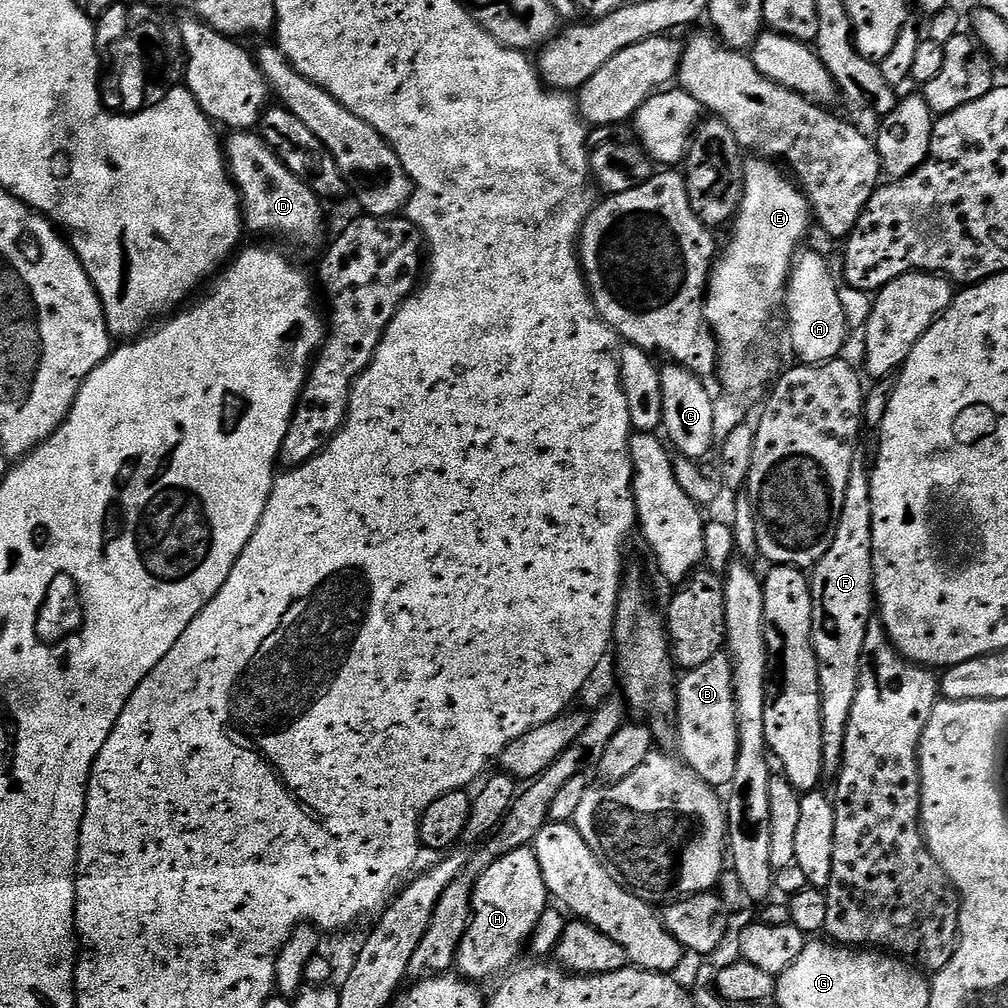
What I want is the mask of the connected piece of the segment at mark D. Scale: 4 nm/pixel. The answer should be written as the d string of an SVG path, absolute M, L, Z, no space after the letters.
M236 130L229 136L232 137L226 140L228 171L240 192L247 231L285 236L296 244L318 243L324 236L325 205L321 197L302 178L290 174L288 167L276 157L276 151L255 131Z

